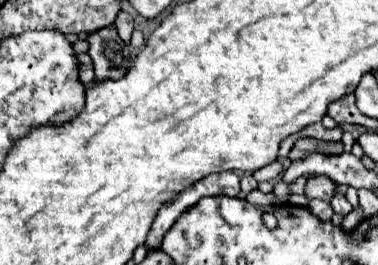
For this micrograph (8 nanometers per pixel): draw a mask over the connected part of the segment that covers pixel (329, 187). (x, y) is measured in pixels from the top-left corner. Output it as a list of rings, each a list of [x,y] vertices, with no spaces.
[[[311,176],[305,184],[305,198],[311,200],[311,198],[321,198],[321,200],[331,200],[335,192],[335,184],[333,180],[329,180],[327,176]]]

